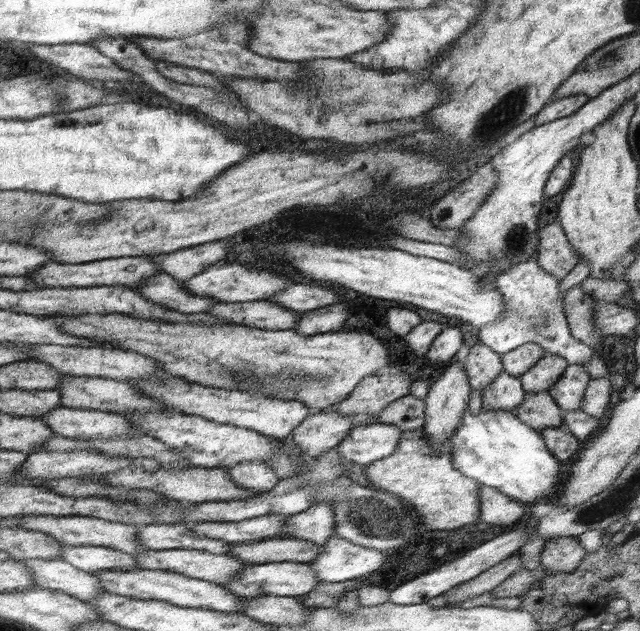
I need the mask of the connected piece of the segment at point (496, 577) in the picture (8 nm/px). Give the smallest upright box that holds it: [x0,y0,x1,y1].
[445,552,520,604]

